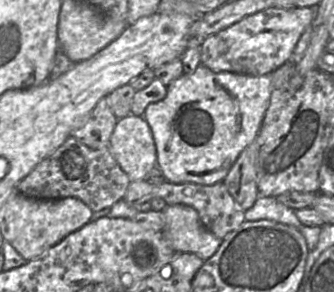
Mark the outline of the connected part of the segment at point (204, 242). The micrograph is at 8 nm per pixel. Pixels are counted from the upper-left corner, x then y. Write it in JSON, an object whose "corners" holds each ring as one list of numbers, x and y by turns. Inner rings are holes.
{"corners":[[167,205,163,233,176,253,194,253,204,261,218,249,222,239,208,231,197,211,188,205]]}

